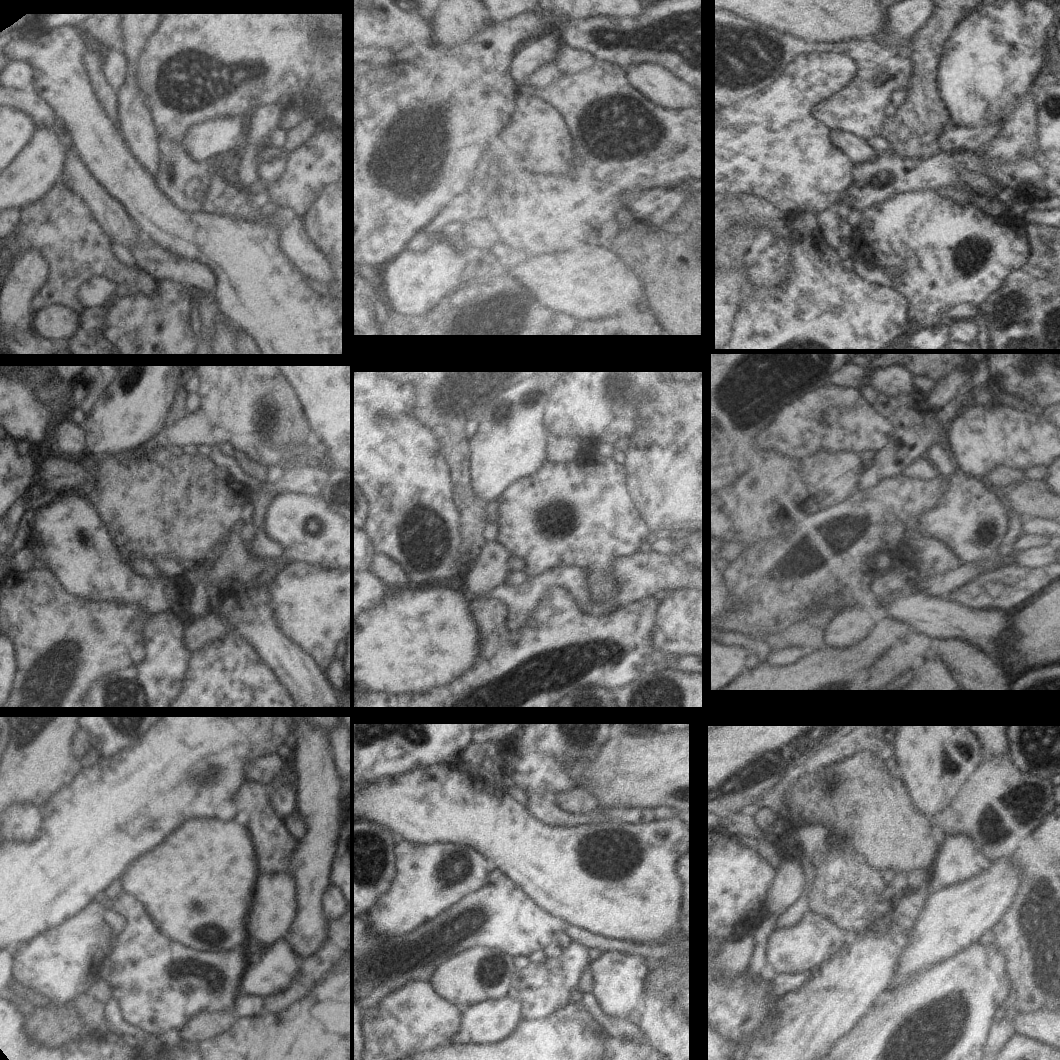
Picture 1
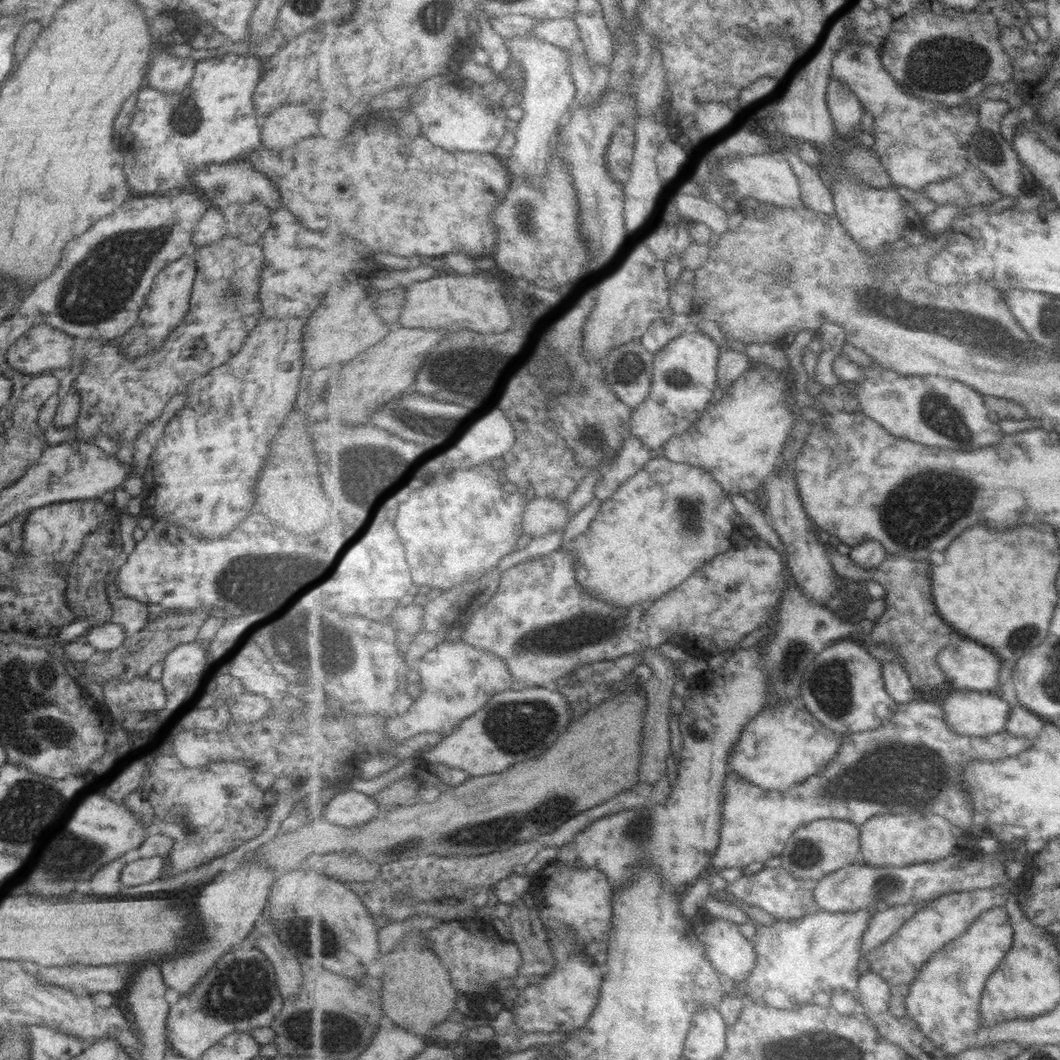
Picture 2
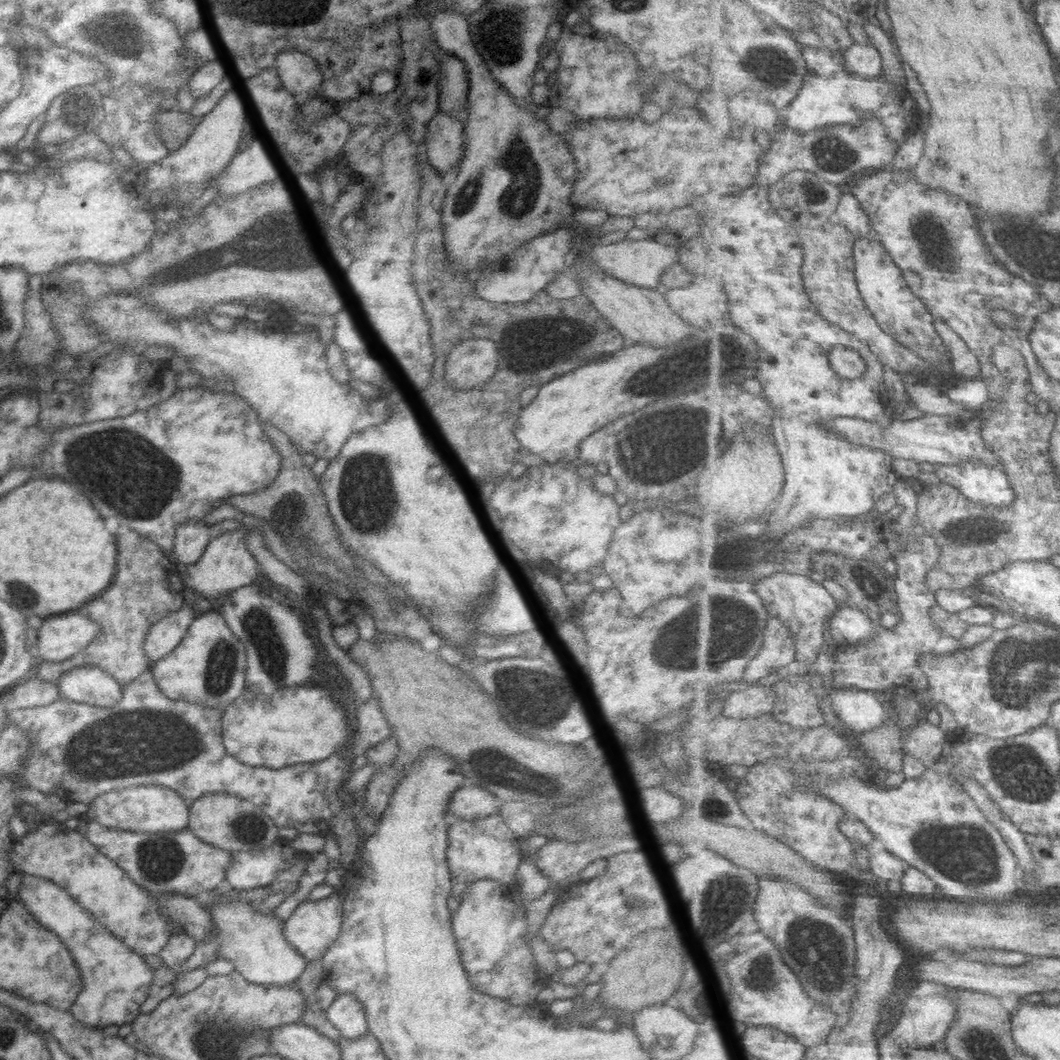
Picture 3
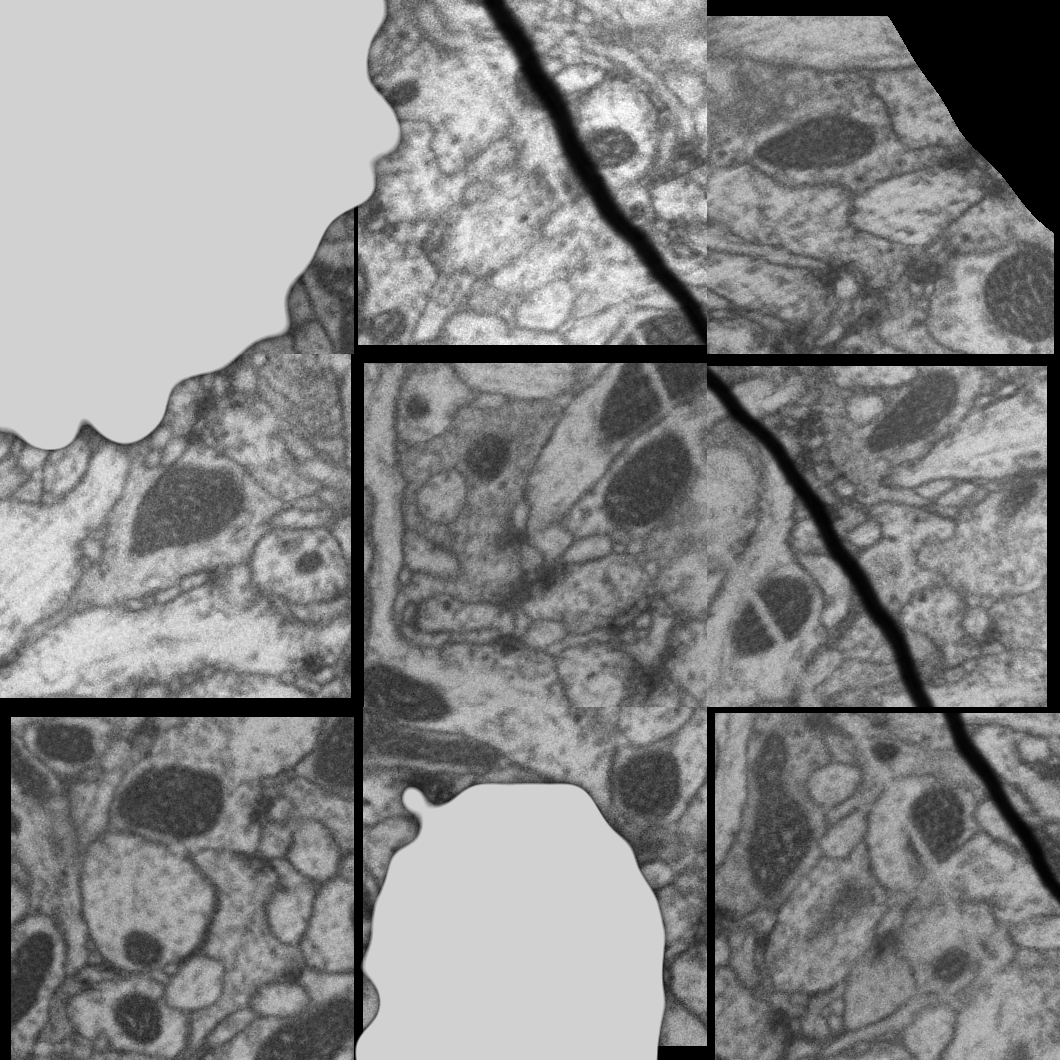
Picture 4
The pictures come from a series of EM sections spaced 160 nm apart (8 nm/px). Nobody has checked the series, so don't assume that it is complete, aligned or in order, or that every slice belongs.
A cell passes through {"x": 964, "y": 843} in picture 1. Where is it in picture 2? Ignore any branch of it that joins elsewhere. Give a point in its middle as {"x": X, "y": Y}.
{"x": 393, "y": 1048}

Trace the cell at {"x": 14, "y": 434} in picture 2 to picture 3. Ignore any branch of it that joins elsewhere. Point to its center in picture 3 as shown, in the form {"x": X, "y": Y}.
{"x": 977, "y": 541}

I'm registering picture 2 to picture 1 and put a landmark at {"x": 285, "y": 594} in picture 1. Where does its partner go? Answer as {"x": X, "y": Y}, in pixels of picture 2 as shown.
{"x": 742, "y": 413}

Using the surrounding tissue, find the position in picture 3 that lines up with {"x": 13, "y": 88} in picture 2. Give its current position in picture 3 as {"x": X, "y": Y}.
{"x": 1035, "y": 58}

